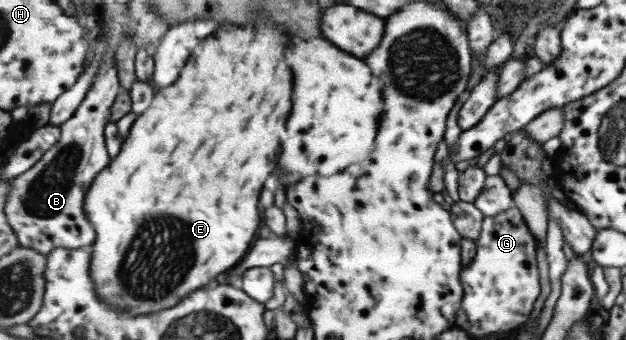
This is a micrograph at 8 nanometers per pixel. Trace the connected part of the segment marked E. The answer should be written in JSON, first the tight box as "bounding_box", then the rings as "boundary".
{"bounding_box":[85,21,295,315],"boundary":[[[249,21],[245,27],[227,25],[227,29],[213,33],[205,43],[201,43],[193,51],[193,55],[187,61],[185,69],[181,71],[181,77],[177,79],[177,83],[159,91],[155,95],[155,101],[151,107],[135,120],[119,155],[95,178],[93,186],[86,195],[85,214],[96,234],[91,278],[97,298],[101,302],[107,303],[107,305],[111,303],[115,309],[131,311],[133,315],[157,313],[157,311],[163,311],[163,309],[169,309],[169,307],[181,303],[181,299],[185,299],[189,295],[189,291],[197,291],[197,289],[205,287],[207,283],[211,283],[215,279],[215,275],[221,275],[221,273],[227,275],[229,269],[233,269],[245,255],[249,254],[253,239],[257,239],[257,233],[263,223],[263,215],[259,209],[259,197],[261,197],[267,177],[273,173],[273,169],[279,163],[282,145],[287,139],[287,121],[291,121],[291,113],[295,113],[295,109],[293,109],[295,101],[291,101],[293,71],[283,55],[283,51],[287,49],[287,43],[289,43],[287,33],[283,33],[269,21],[257,21],[257,23]]]}

